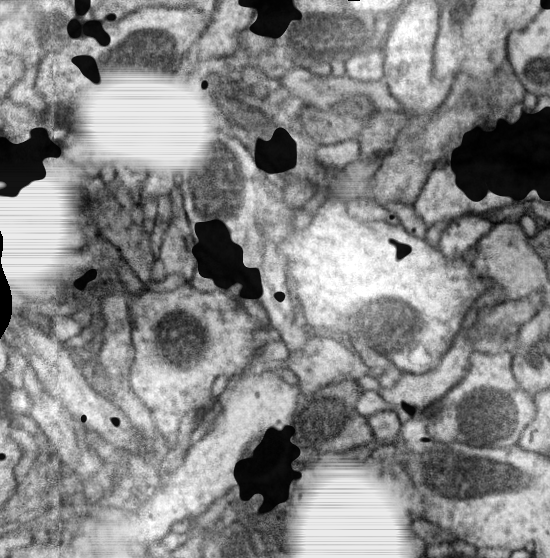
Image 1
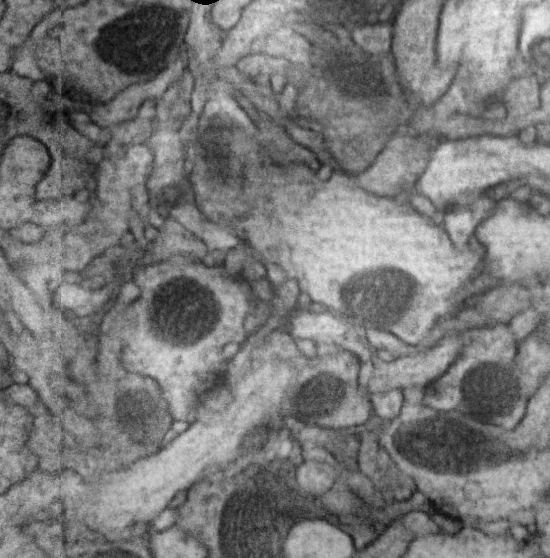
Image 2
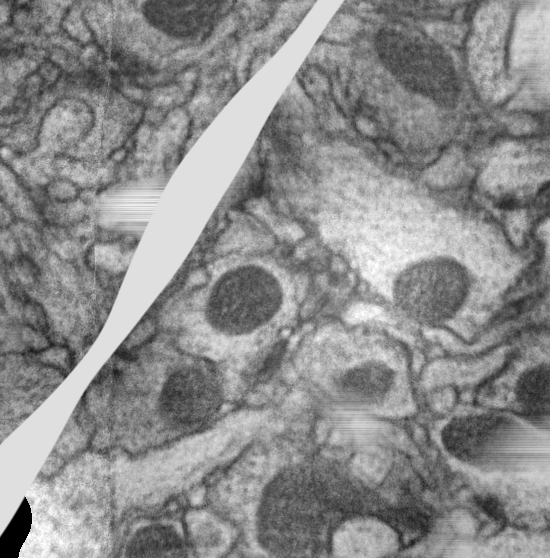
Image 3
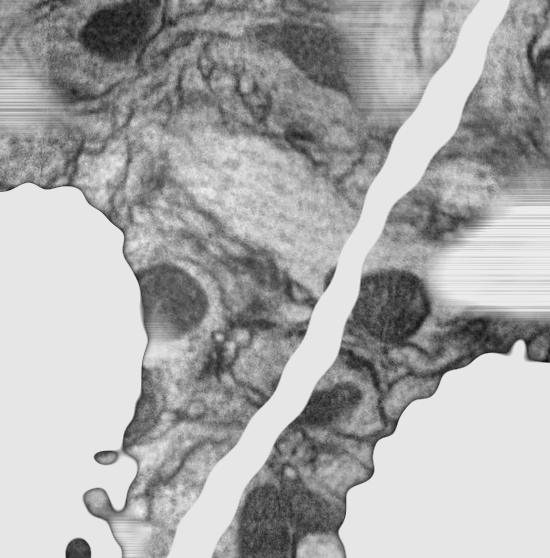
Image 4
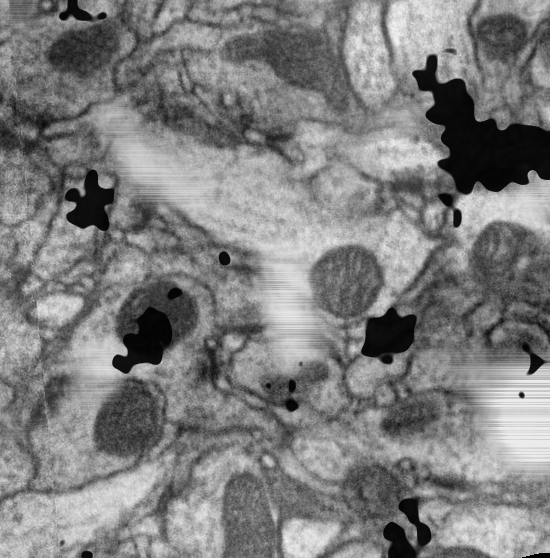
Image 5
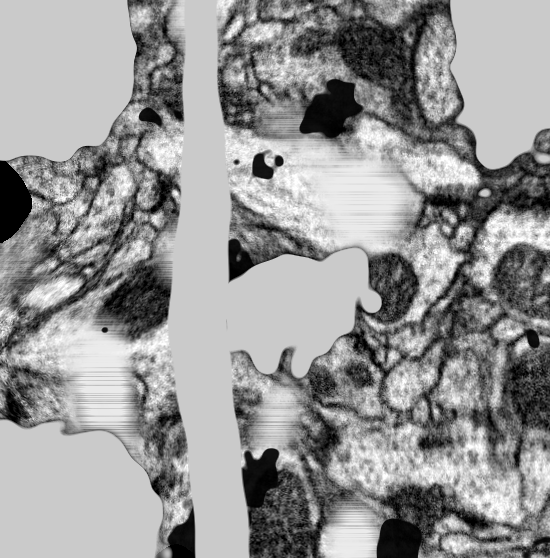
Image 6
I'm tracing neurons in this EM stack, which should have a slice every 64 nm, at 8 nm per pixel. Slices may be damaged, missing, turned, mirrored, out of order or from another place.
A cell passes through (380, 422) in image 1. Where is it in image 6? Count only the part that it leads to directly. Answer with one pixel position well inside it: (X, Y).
(422, 412)

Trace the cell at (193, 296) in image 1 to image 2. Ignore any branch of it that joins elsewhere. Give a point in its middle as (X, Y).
(176, 333)

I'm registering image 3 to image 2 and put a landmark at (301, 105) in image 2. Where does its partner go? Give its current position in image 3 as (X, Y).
(368, 95)

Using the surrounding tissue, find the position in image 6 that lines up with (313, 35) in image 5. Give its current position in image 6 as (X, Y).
(388, 32)

